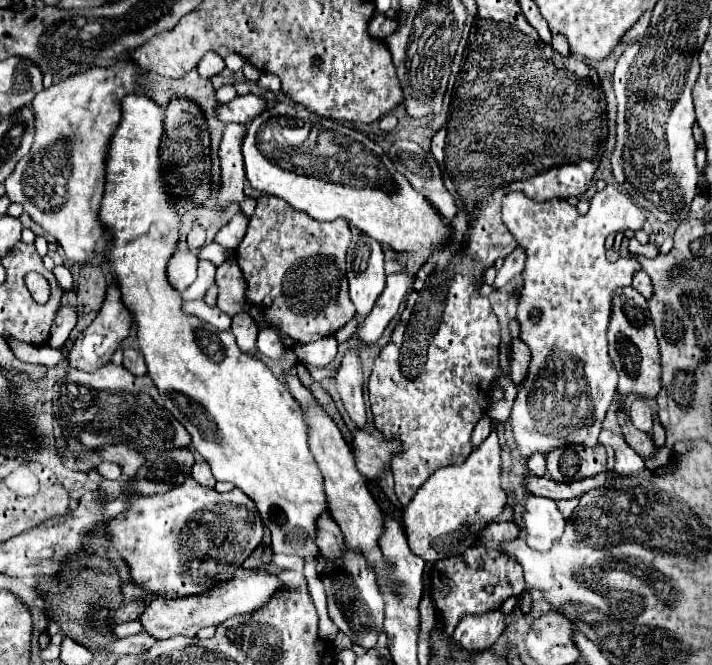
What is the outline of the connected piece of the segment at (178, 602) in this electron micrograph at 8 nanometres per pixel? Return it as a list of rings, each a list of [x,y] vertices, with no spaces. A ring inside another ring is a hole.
[[[251,573],[245,579],[231,579],[223,585],[217,585],[215,589],[203,593],[201,597],[185,597],[185,599],[169,599],[169,597],[157,597],[149,601],[145,613],[139,617],[143,631],[149,633],[153,639],[169,639],[175,635],[183,637],[195,637],[199,629],[207,625],[221,625],[225,619],[233,615],[243,615],[255,611],[259,605],[265,605],[271,599],[271,593],[275,589],[283,589],[283,583],[267,573]]]

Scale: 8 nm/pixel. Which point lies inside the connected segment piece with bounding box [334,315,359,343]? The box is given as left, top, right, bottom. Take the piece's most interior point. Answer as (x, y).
(342, 335)

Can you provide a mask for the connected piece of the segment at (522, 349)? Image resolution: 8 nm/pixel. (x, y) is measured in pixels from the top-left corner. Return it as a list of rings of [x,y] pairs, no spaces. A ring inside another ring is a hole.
[[[513,339],[509,343],[509,375],[517,385],[527,371],[527,345],[521,339]]]

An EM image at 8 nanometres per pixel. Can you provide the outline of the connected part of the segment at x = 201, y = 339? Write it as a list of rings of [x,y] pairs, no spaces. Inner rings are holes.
[[[145,93],[125,95],[119,107],[121,121],[113,133],[115,137],[111,137],[107,145],[105,195],[99,205],[99,221],[111,237],[111,245],[105,251],[107,269],[119,285],[123,305],[133,315],[137,343],[145,357],[149,375],[169,413],[191,433],[191,447],[209,463],[215,479],[235,483],[235,487],[255,501],[263,523],[271,531],[273,551],[303,557],[305,569],[311,573],[315,569],[313,555],[319,555],[319,549],[315,549],[313,543],[315,517],[327,511],[327,501],[321,487],[321,473],[307,449],[307,429],[301,417],[301,407],[259,357],[237,347],[231,331],[209,329],[205,321],[183,311],[181,293],[173,289],[167,277],[167,263],[177,249],[181,233],[181,211],[179,205],[169,199],[169,187],[163,181],[159,167],[165,113],[157,101]]]

